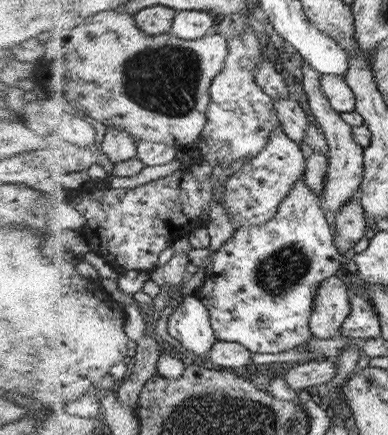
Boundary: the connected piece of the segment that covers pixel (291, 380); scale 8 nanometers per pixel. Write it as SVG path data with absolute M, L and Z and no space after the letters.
M330 359L327 361L310 361L307 363L291 365L285 368L284 376L287 383L297 391L302 391L308 386L327 384L336 376L337 364Z

